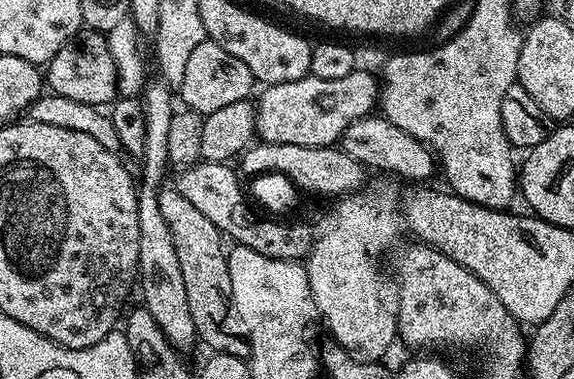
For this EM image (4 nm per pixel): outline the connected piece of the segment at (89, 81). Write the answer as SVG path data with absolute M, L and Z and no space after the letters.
M81 29L46 63L46 86L58 96L99 108L107 107L117 97L116 65L114 56L110 56L107 37L99 30Z

